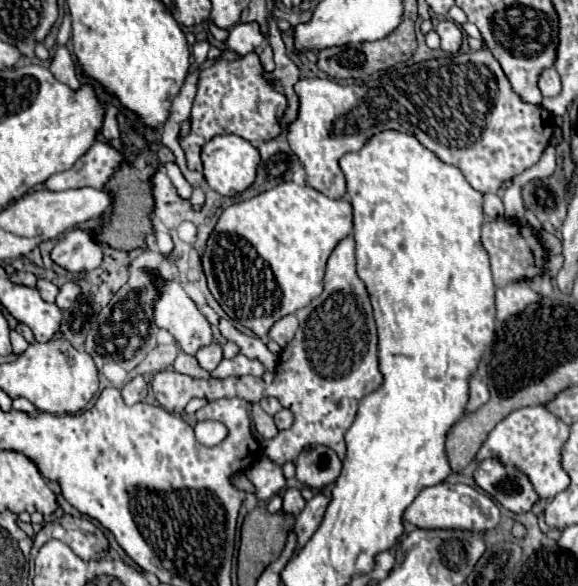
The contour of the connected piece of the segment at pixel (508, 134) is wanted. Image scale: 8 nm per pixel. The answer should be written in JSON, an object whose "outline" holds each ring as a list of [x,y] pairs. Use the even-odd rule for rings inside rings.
{"outline":[[[488,49],[458,53],[392,69],[384,73],[378,81],[362,87],[366,87],[366,95],[362,95],[360,87],[344,87],[330,79],[300,79],[294,87],[300,97],[300,113],[298,119],[290,125],[288,141],[308,173],[308,185],[328,197],[346,195],[346,179],[338,165],[340,157],[350,151],[362,149],[376,133],[388,129],[418,137],[432,153],[438,155],[440,161],[458,167],[466,181],[480,193],[498,193],[506,181],[536,165],[552,139],[552,113],[546,111],[542,105],[522,101],[520,95],[512,89],[504,71],[500,69],[500,63],[492,57]]]}

